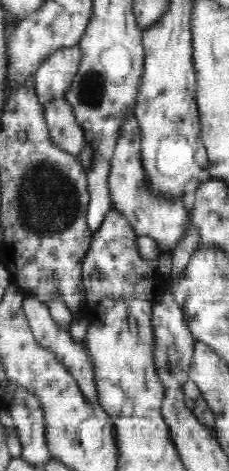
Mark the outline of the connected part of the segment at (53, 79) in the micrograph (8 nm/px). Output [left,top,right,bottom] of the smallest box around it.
[33,46,82,103]

